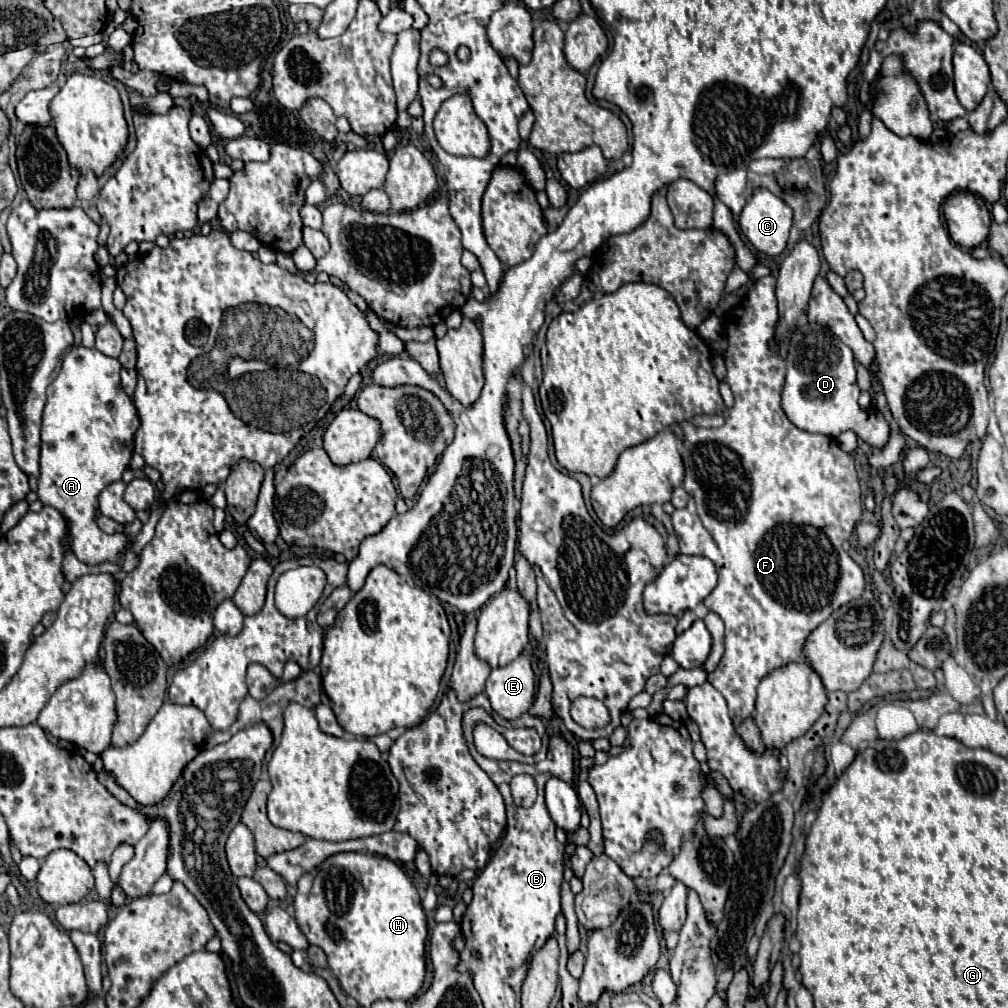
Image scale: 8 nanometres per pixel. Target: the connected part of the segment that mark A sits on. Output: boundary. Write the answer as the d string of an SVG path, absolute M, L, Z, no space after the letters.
M83 345L79 347L71 347L65 357L63 357L63 365L61 365L61 371L57 375L57 379L47 387L47 403L45 403L45 411L43 411L43 425L41 425L41 475L39 475L39 501L43 505L51 505L55 507L57 511L61 511L67 519L69 519L69 529L71 529L71 535L73 535L73 551L77 555L79 561L87 563L87 565L97 565L97 563L103 563L103 561L111 561L111 563L117 563L125 573L133 571L137 565L139 565L139 555L133 551L129 539L125 533L113 533L113 535L107 535L103 533L97 523L95 523L95 515L97 515L97 495L99 491L103 491L103 487L107 487L107 483L113 483L115 479L121 479L123 471L129 467L129 461L131 461L131 455L133 455L133 435L139 427L139 417L137 417L137 411L135 411L135 405L133 401L127 397L127 393L121 389L121 381L119 381L119 371L121 371L121 363L113 357L107 357L103 353L99 353L97 349L87 349Z

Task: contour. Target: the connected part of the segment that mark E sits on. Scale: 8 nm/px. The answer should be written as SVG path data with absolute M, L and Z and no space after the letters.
M521 653L515 661L491 669L485 693L493 711L505 719L517 719L529 711L535 697L535 673L529 655Z

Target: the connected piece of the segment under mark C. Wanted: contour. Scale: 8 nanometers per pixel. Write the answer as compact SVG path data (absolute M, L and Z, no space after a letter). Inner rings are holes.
M757 187L753 189L751 199L747 201L747 205L743 207L741 215L739 215L739 227L743 231L743 235L751 241L751 245L765 253L765 255L781 255L787 247L787 239L789 239L789 229L793 225L793 211L791 207L777 195L773 195L769 189L765 187Z

